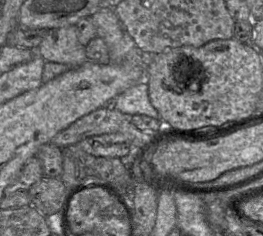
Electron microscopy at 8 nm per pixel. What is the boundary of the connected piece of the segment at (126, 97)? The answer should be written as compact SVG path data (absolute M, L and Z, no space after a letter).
M146 78L119 94L109 105L128 117L141 114L160 119L158 111L150 102Z

